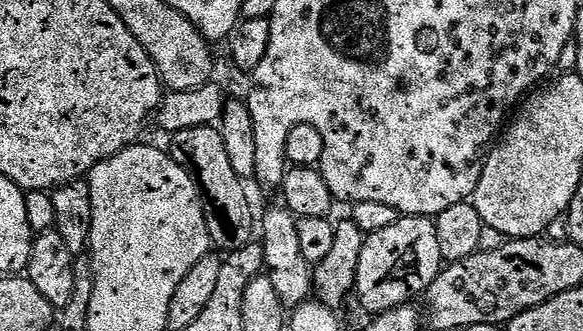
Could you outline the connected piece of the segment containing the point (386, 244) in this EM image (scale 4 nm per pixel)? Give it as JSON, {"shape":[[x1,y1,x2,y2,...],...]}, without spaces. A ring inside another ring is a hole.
{"shape":[[399,217,388,229,371,231,363,238,356,295,362,298,362,307,369,313,387,311,409,304,421,296,436,281,442,271,444,260,440,253,440,241,436,241,434,219,430,217]]}

